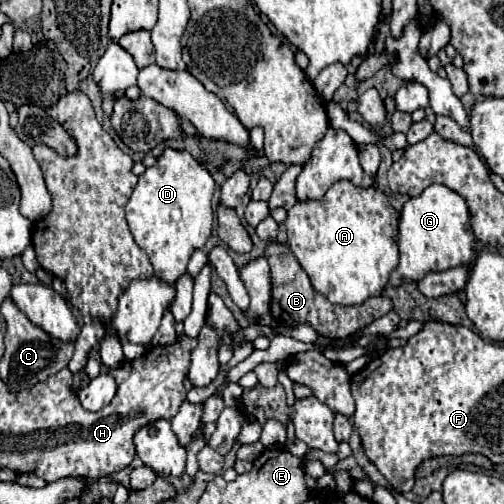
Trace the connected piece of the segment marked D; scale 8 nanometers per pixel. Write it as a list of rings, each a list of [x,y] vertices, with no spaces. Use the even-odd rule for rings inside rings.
[[[165,148],[159,154],[155,166],[147,168],[139,176],[139,182],[127,202],[127,222],[133,232],[135,242],[147,252],[147,256],[153,264],[155,276],[159,280],[163,280],[167,284],[175,284],[175,280],[187,272],[187,262],[189,262],[191,254],[197,248],[203,248],[203,244],[207,242],[207,238],[211,234],[211,222],[213,222],[213,210],[211,210],[213,190],[215,190],[215,182],[213,182],[209,170],[185,150]]]

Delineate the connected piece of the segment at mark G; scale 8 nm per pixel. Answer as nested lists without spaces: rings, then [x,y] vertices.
[[[431,184],[421,196],[407,200],[399,218],[399,256],[399,266],[389,280],[391,286],[399,286],[401,280],[417,282],[427,272],[471,266],[475,260],[475,234],[465,198],[443,184]]]

